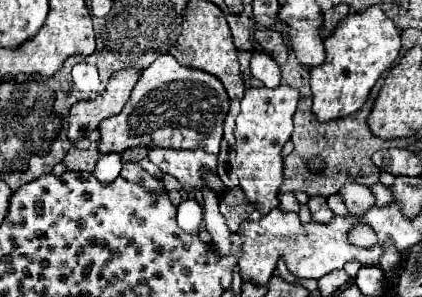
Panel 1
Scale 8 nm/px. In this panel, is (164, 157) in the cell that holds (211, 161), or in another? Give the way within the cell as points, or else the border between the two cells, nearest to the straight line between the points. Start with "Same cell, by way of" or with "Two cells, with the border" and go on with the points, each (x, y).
Same cell, by way of (188, 158)

